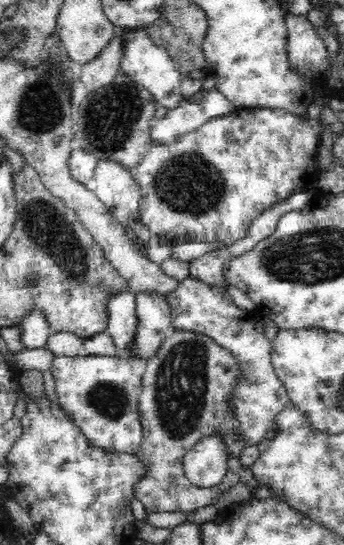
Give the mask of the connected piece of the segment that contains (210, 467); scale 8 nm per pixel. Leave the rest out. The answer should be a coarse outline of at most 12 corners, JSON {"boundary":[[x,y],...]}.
{"boundary":[[219,435],[200,439],[184,456],[193,485],[217,485],[229,450]]}

